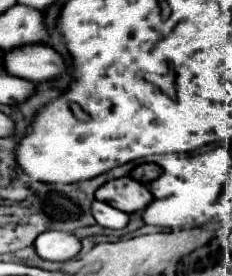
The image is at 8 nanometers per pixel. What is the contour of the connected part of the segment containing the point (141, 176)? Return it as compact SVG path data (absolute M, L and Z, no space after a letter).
M142 163L142 165L138 165L136 169L132 169L130 175L132 175L136 181L148 185L148 183L154 181L160 173L162 173L162 169L160 169L158 165L154 165L154 163Z

